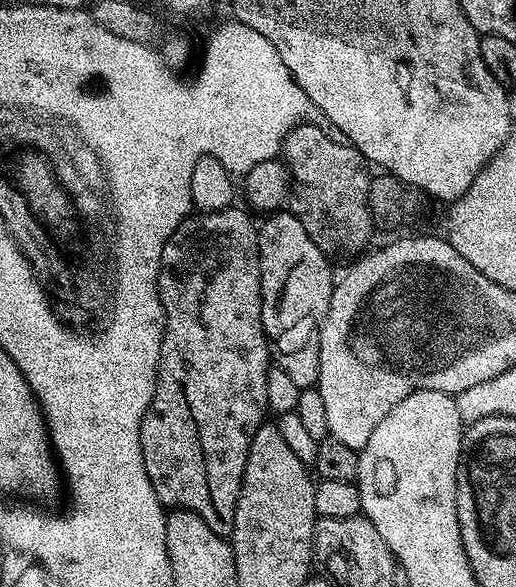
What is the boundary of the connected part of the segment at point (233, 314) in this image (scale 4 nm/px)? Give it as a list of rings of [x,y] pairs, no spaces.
[[[230,207],[214,213],[198,212],[196,215],[186,217],[179,223],[179,227],[171,235],[171,239],[167,239],[167,243],[163,247],[163,259],[159,267],[157,286],[159,287],[159,299],[163,303],[165,312],[165,334],[161,340],[155,391],[141,424],[143,463],[147,467],[151,487],[155,487],[155,495],[160,499],[162,506],[186,509],[199,515],[199,519],[203,519],[203,523],[207,523],[207,527],[211,527],[211,531],[215,531],[224,538],[228,538],[233,532],[235,507],[243,483],[243,471],[247,463],[247,451],[251,447],[251,439],[267,417],[269,407],[267,403],[267,371],[271,368],[269,340],[265,337],[263,319],[261,318],[261,256],[257,246],[259,229],[256,224],[253,226],[252,219],[243,210],[237,208]]]

